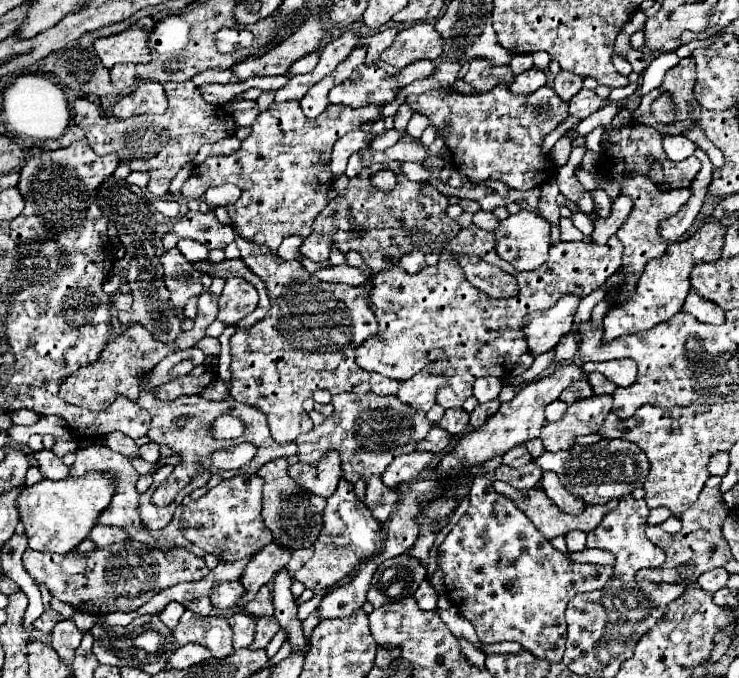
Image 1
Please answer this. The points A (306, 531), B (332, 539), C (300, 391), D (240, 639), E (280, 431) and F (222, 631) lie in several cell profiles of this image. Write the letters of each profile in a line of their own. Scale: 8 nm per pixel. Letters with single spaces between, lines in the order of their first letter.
A
B
C E
D
F

